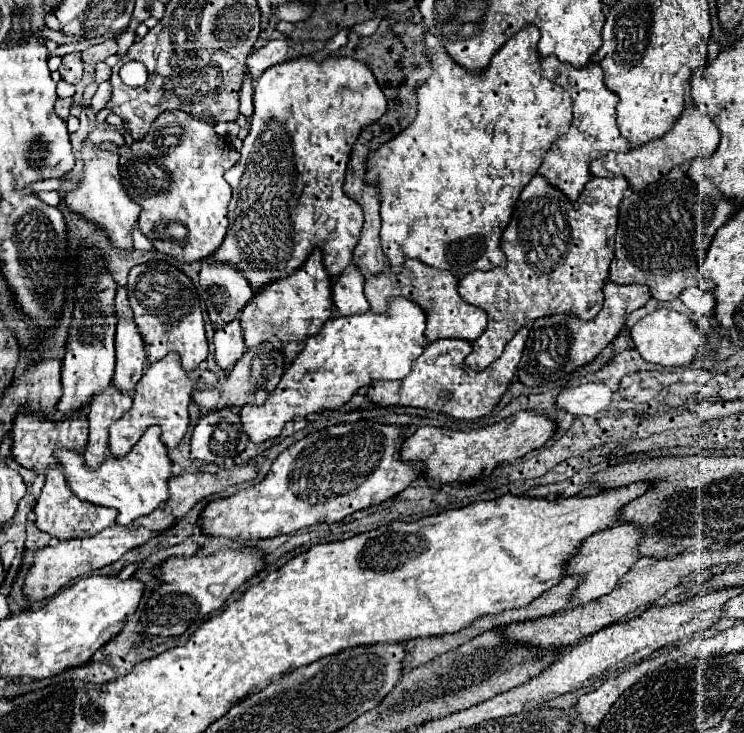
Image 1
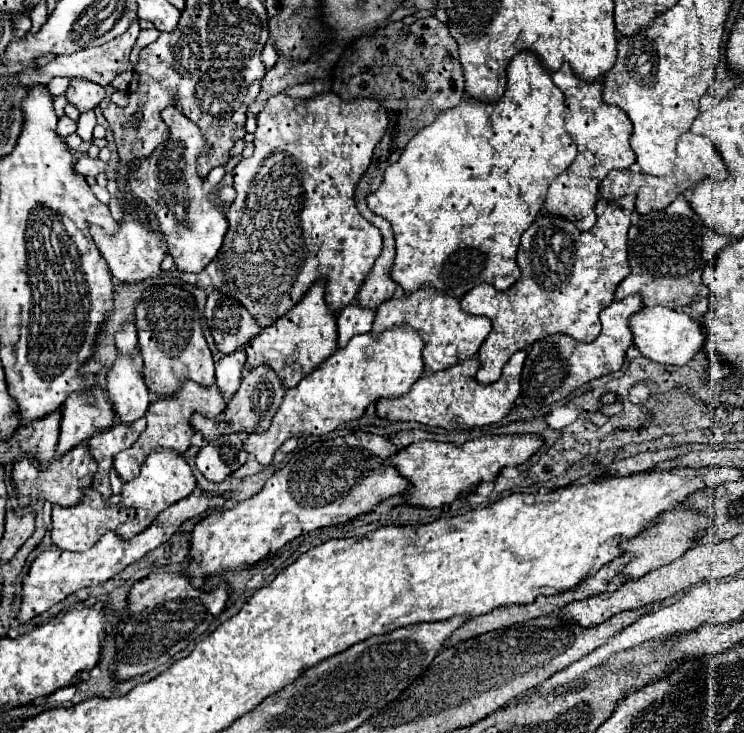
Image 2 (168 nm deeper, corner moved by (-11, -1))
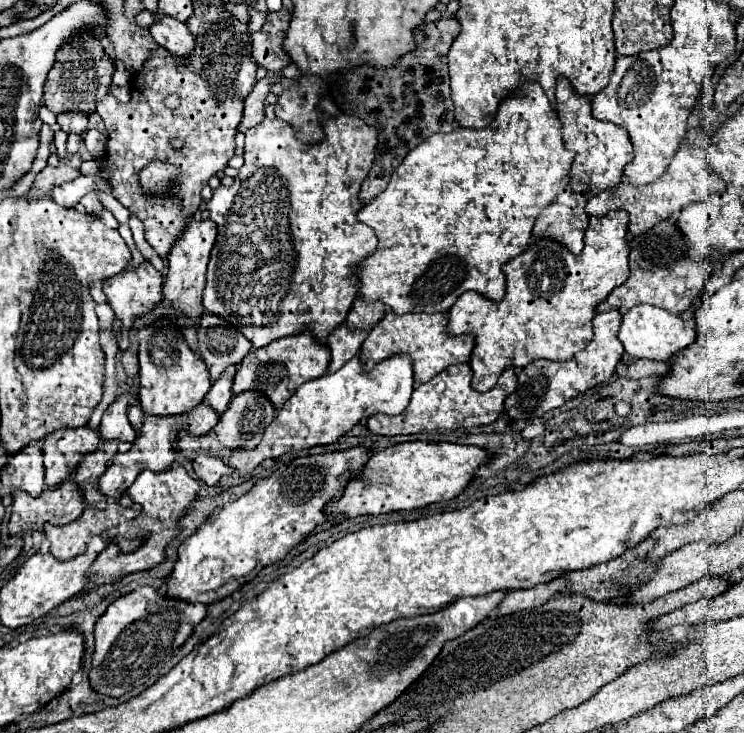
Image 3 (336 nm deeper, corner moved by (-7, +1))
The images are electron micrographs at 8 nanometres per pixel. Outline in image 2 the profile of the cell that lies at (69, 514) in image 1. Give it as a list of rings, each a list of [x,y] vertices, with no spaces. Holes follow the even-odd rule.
[[[86,488],[84,496],[80,498],[78,504],[74,506],[60,506],[54,504],[52,508],[52,542],[62,548],[62,550],[70,550],[70,552],[86,552],[90,550],[104,532],[108,530],[116,530],[120,524],[132,520],[134,512],[132,508],[108,508],[108,502],[102,498],[102,494],[98,494],[94,488]]]

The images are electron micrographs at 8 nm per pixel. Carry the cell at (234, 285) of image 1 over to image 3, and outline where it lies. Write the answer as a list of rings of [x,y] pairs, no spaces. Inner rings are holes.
[[[204,314],[198,326],[198,354],[206,362],[210,378],[216,382],[230,364],[240,364],[252,344],[220,316]]]

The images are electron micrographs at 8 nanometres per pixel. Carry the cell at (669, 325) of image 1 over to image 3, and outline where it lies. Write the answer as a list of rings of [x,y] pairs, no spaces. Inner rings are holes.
[[[638,304],[622,314],[622,326],[618,332],[620,342],[624,344],[624,350],[632,358],[648,358],[648,360],[670,360],[672,354],[688,348],[696,340],[696,330],[692,324],[684,322],[680,316],[668,314],[662,308],[650,306],[650,304]]]

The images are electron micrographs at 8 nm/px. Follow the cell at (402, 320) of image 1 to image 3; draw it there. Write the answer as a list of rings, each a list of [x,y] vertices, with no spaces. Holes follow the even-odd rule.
[[[356,356],[338,372],[324,374],[322,378],[302,384],[296,394],[276,412],[276,418],[266,428],[262,442],[254,450],[236,450],[236,454],[232,454],[228,460],[228,466],[240,474],[250,474],[266,458],[280,458],[292,450],[334,444],[364,418],[370,418],[374,414],[402,414],[410,402],[412,390],[412,360],[406,356],[388,358],[376,364],[370,372],[362,372],[362,362],[358,362]]]

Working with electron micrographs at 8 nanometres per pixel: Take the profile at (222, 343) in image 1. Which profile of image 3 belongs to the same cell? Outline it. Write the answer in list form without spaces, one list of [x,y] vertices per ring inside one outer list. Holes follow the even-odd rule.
[[[230,370],[224,372],[222,378],[212,384],[210,392],[204,398],[204,404],[208,404],[214,412],[224,414],[230,404],[230,398],[232,398],[232,380],[234,380],[234,374]]]

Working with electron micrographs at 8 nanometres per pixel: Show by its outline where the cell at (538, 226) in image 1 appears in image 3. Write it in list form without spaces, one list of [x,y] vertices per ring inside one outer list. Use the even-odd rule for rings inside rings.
[[[610,212],[602,218],[590,218],[590,226],[584,234],[584,250],[574,256],[566,246],[552,240],[538,240],[528,246],[520,256],[504,264],[506,294],[502,302],[492,302],[476,292],[464,292],[448,312],[448,334],[470,334],[474,336],[474,350],[470,358],[472,368],[472,390],[488,392],[496,386],[500,374],[506,368],[524,368],[534,360],[546,358],[554,362],[570,360],[592,340],[592,318],[596,306],[608,298],[608,294],[628,280],[628,254],[630,246],[626,240],[628,214]]]

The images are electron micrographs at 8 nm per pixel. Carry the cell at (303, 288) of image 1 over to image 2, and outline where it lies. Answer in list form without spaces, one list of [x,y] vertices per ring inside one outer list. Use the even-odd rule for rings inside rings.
[[[324,280],[314,282],[300,302],[296,302],[284,316],[274,320],[274,324],[262,328],[262,332],[256,334],[244,346],[248,356],[246,368],[268,364],[280,376],[284,388],[292,388],[304,376],[308,376],[322,360],[326,360],[328,354],[332,354],[338,348],[338,336],[336,336],[336,312],[326,302],[324,292],[326,282]]]

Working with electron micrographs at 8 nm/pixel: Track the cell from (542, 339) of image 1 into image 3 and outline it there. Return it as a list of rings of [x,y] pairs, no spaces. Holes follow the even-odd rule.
[[[618,310],[596,314],[592,320],[592,326],[594,326],[592,342],[584,350],[574,354],[572,360],[568,360],[568,362],[538,360],[538,362],[530,362],[528,368],[520,368],[518,370],[518,388],[516,388],[516,392],[512,392],[506,398],[504,412],[514,420],[538,418],[538,416],[546,414],[548,410],[560,408],[566,400],[576,398],[578,394],[594,388],[596,384],[606,382],[614,374],[614,368],[624,354],[624,346],[618,340],[620,322],[622,322],[622,314]]]

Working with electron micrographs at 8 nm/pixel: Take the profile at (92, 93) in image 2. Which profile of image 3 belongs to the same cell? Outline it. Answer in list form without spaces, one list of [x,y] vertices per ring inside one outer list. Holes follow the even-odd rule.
[[[60,114],[58,116],[60,130],[66,134],[84,134],[88,126],[88,116],[86,114]]]

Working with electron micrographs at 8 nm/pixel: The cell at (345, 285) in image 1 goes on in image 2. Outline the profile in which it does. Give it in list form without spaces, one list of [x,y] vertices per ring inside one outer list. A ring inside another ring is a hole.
[[[356,302],[348,304],[340,314],[338,314],[338,344],[346,344],[352,336],[360,332],[370,332],[372,322],[376,318],[376,312],[370,308],[364,308]]]

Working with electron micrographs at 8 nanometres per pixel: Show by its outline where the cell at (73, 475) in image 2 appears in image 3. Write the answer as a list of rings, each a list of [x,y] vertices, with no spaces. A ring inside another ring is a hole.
[[[68,480],[64,482],[62,486],[58,486],[56,490],[46,490],[44,494],[40,494],[40,498],[32,498],[24,492],[16,492],[14,494],[14,504],[12,504],[12,518],[10,518],[10,536],[18,536],[26,530],[34,532],[34,530],[44,530],[44,524],[50,522],[50,524],[56,524],[56,526],[62,526],[62,524],[70,524],[74,522],[86,508],[86,502],[84,502],[84,496],[80,494],[78,486]]]

